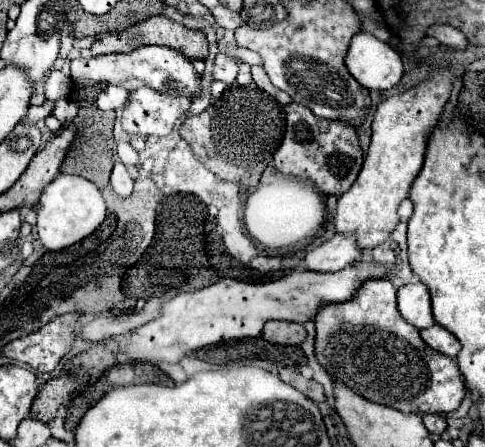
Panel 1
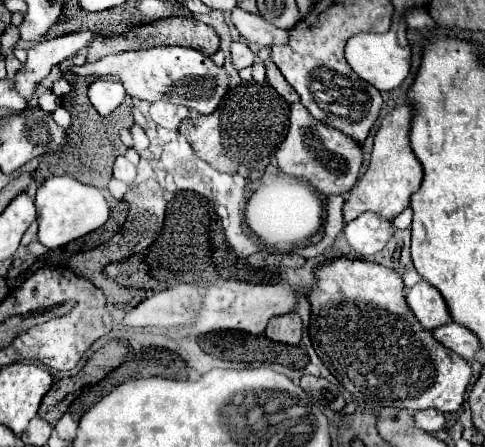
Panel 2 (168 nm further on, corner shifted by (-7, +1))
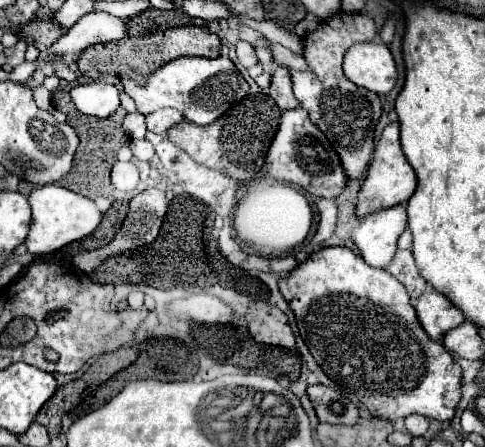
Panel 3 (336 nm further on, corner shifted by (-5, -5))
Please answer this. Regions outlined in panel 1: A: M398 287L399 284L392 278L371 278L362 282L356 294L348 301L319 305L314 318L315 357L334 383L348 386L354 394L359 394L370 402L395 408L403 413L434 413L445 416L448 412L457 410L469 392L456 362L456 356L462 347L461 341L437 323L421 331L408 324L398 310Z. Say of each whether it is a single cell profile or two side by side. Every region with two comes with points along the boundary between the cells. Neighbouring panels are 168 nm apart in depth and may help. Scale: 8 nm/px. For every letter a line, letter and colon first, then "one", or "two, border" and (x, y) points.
A: two, border (420, 331), (420, 336), (429, 345), (455, 359)

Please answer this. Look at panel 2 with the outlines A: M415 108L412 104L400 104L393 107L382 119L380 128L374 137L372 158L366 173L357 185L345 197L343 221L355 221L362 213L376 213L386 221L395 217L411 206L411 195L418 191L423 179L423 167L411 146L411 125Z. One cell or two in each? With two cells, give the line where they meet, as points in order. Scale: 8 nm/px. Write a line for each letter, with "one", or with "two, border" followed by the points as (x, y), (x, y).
A: one

